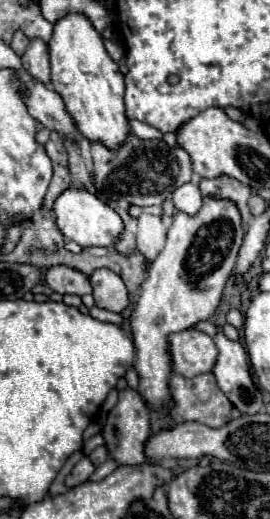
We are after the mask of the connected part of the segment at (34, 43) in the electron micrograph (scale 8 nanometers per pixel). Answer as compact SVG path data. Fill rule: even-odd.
M31 39L25 53L21 55L23 67L39 81L47 83L49 81L49 51L45 41L41 39Z

